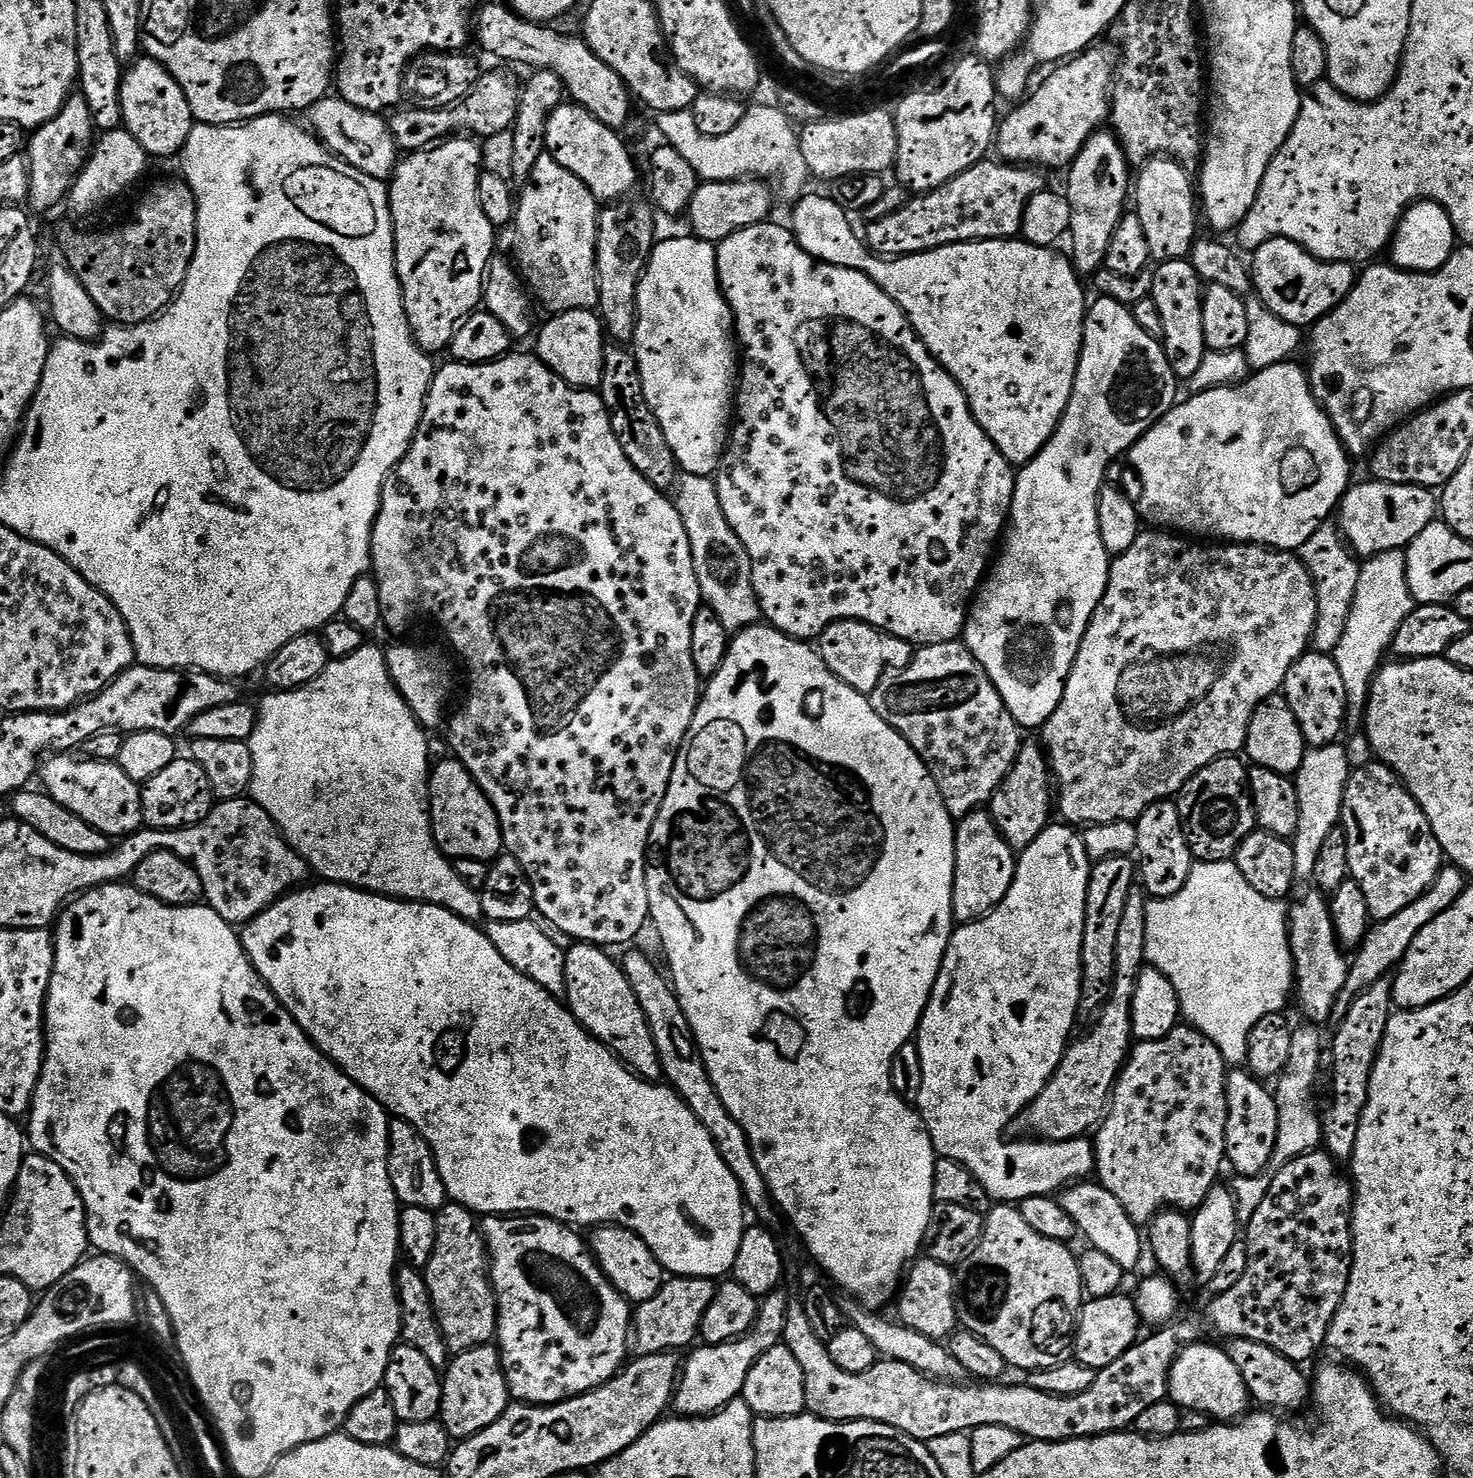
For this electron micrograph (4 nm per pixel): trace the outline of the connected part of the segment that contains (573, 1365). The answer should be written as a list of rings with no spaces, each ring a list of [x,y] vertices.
[[[509,1214],[507,1216],[484,1216],[482,1220],[484,1243],[488,1246],[490,1261],[490,1279],[496,1290],[496,1340],[500,1349],[500,1357],[504,1363],[504,1373],[508,1379],[508,1390],[511,1399],[533,1406],[538,1404],[557,1404],[575,1396],[586,1394],[600,1384],[611,1380],[617,1372],[623,1369],[629,1359],[630,1333],[632,1332],[633,1305],[625,1300],[618,1289],[604,1277],[604,1271],[596,1262],[589,1245],[579,1236],[575,1227],[560,1224],[548,1216],[534,1216],[531,1214]]]

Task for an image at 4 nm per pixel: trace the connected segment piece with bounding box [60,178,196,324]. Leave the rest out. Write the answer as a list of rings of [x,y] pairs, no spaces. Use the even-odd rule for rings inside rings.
[[[183,179],[164,180],[156,184],[140,200],[136,220],[108,228],[105,232],[64,232],[60,236],[63,259],[91,296],[116,296],[116,324],[141,324],[160,315],[180,293],[186,282],[190,262],[196,249],[196,199]]]

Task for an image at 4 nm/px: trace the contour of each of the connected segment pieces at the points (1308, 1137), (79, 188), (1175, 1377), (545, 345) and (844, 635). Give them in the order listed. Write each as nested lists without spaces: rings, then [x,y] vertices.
[[[1301,1021],[1293,1025],[1290,1059],[1283,1075],[1277,1079],[1277,1088],[1274,1088],[1278,1106],[1278,1137],[1269,1164],[1269,1169],[1274,1172],[1280,1171],[1282,1166],[1294,1158],[1315,1151],[1323,1141],[1323,1121],[1314,1104],[1314,1088],[1322,1062],[1321,1027],[1313,1021]]]
[[[128,131],[103,133],[95,141],[92,157],[86,162],[71,192],[68,193],[67,207],[72,207],[80,216],[106,207],[111,200],[116,200],[123,192],[130,191],[143,178],[148,163],[150,163],[148,153],[142,150],[142,146],[138,146],[138,142]]]
[[[1204,1343],[1189,1344],[1178,1354],[1168,1379],[1168,1399],[1181,1410],[1204,1412],[1216,1422],[1239,1421],[1250,1408],[1246,1382],[1223,1347]]]
[[[583,308],[553,315],[544,324],[544,329],[535,337],[535,355],[539,356],[554,374],[558,374],[575,388],[599,389],[604,373],[604,350],[606,333],[604,325],[595,311]]]
[[[836,620],[818,637],[818,651],[838,679],[865,694],[870,694],[874,686],[878,686],[885,672],[904,668],[914,655],[913,645],[907,640],[863,624],[861,620]]]

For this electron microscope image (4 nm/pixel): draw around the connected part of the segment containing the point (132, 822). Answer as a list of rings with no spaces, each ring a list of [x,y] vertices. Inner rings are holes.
[[[52,754],[43,761],[39,779],[44,779],[43,791],[53,796],[66,810],[78,814],[90,826],[105,832],[110,838],[123,838],[139,832],[144,824],[141,785],[130,779],[119,764],[110,760],[81,758],[76,754]]]

